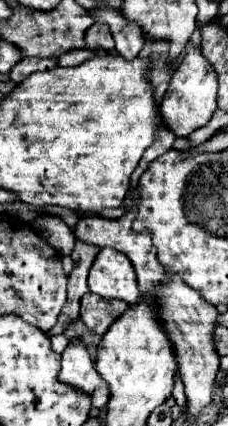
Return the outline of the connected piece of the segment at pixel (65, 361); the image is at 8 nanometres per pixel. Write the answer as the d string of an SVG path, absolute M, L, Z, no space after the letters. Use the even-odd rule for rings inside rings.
M81 337L71 339L65 351L61 353L59 379L89 393L93 397L93 407L103 409L109 401L107 383L103 381L103 377L99 377L99 373L95 373L95 363L89 357L87 345Z

